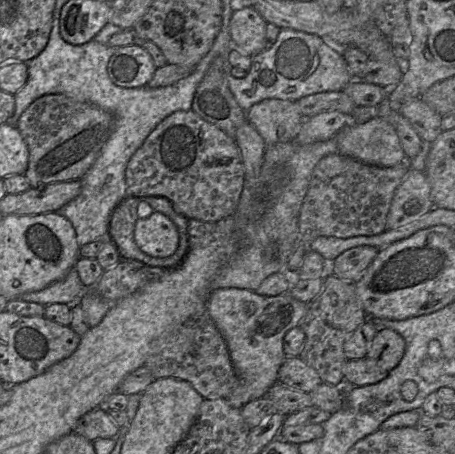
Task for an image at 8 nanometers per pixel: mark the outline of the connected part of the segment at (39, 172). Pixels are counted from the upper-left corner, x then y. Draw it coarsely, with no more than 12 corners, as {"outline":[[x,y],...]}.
{"outline":[[64,94],[33,101],[16,127],[30,188],[81,180],[114,128]]}

